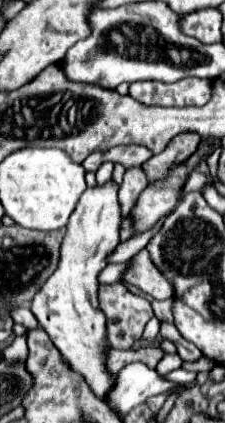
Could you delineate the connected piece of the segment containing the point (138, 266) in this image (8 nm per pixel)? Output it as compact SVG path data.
M141 250L137 256L133 256L133 266L123 280L141 288L145 294L153 296L155 300L167 300L175 296L173 284L151 262L147 250Z

